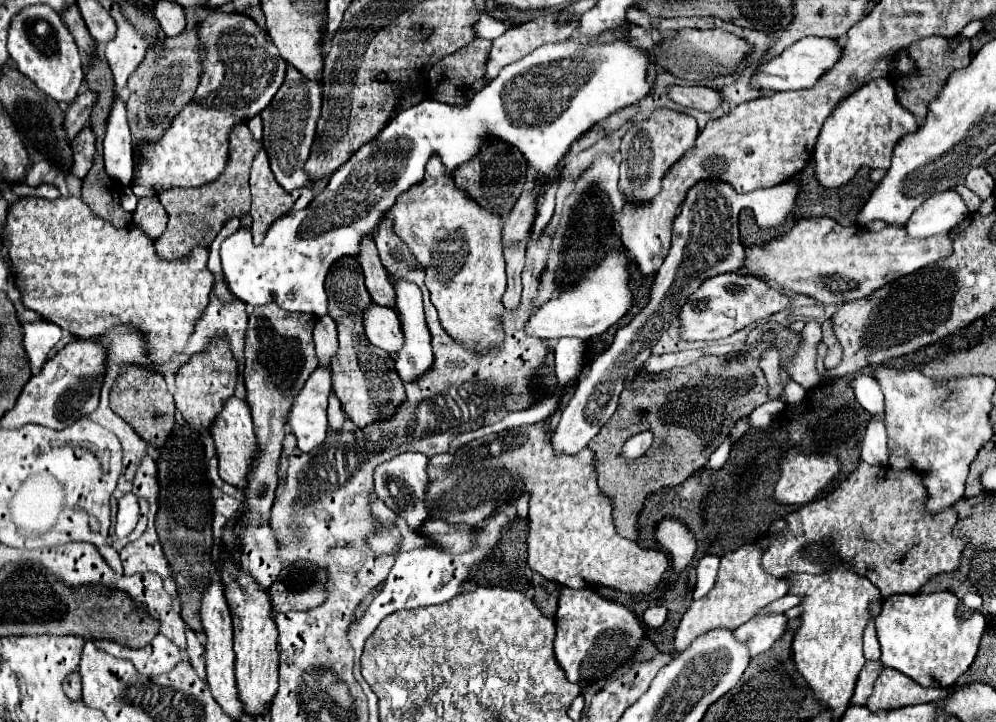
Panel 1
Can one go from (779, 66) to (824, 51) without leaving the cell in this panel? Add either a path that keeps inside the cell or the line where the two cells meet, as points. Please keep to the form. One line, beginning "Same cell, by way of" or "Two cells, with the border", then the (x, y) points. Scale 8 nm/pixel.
Same cell, by way of (824, 53)

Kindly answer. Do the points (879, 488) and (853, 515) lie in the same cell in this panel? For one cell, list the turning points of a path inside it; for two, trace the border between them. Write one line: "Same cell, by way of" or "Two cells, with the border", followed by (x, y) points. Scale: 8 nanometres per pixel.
Same cell, by way of (877, 495)

